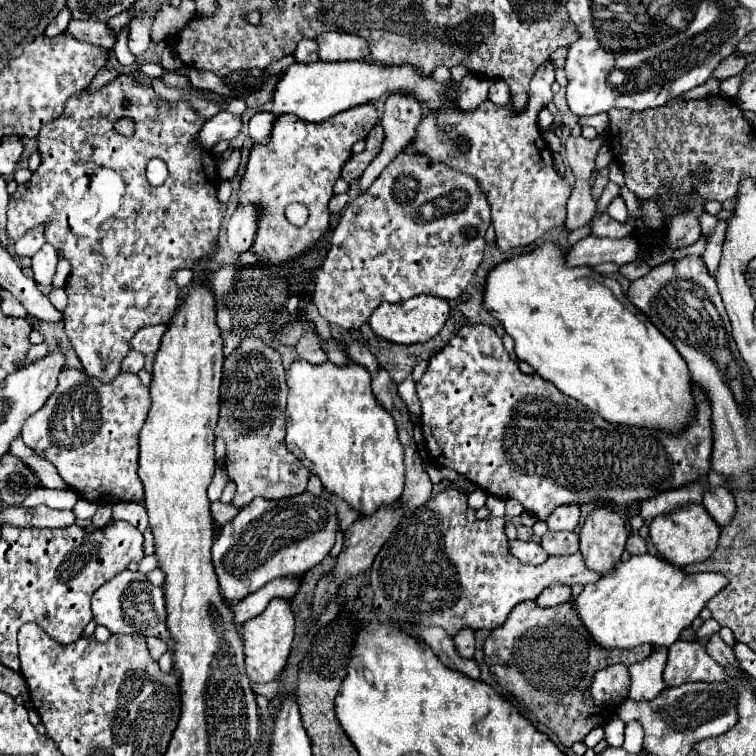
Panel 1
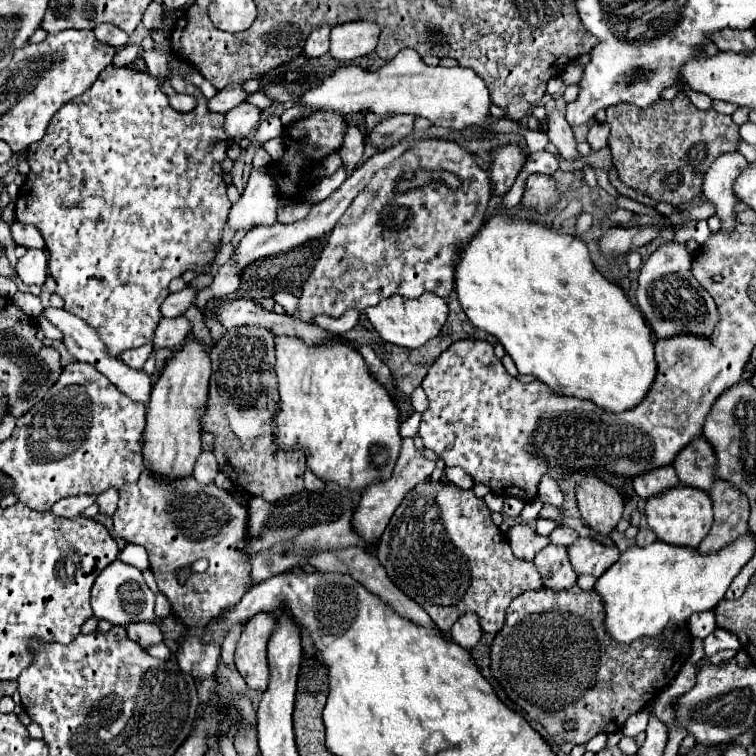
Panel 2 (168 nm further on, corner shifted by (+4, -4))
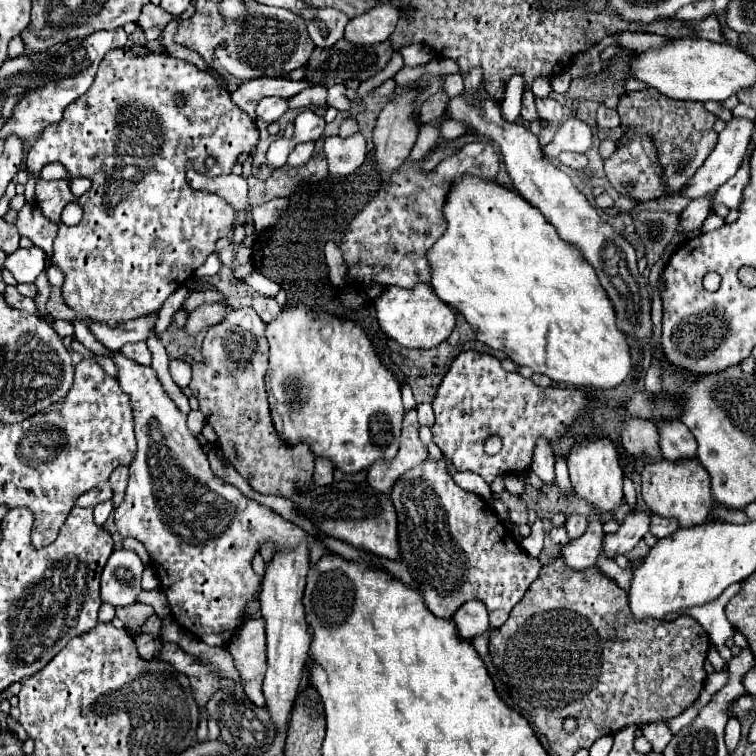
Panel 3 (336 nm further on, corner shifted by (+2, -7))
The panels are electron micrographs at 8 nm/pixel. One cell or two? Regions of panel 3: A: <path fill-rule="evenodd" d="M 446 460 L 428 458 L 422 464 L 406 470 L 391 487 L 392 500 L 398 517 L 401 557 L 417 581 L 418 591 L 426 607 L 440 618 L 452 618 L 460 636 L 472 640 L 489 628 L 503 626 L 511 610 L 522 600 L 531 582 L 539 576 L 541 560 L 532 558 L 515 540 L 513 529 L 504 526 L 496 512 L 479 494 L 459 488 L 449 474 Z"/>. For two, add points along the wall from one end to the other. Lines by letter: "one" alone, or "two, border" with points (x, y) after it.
A: two, border (452, 617), (453, 612), (464, 601), (478, 599), (485, 606), (489, 627)

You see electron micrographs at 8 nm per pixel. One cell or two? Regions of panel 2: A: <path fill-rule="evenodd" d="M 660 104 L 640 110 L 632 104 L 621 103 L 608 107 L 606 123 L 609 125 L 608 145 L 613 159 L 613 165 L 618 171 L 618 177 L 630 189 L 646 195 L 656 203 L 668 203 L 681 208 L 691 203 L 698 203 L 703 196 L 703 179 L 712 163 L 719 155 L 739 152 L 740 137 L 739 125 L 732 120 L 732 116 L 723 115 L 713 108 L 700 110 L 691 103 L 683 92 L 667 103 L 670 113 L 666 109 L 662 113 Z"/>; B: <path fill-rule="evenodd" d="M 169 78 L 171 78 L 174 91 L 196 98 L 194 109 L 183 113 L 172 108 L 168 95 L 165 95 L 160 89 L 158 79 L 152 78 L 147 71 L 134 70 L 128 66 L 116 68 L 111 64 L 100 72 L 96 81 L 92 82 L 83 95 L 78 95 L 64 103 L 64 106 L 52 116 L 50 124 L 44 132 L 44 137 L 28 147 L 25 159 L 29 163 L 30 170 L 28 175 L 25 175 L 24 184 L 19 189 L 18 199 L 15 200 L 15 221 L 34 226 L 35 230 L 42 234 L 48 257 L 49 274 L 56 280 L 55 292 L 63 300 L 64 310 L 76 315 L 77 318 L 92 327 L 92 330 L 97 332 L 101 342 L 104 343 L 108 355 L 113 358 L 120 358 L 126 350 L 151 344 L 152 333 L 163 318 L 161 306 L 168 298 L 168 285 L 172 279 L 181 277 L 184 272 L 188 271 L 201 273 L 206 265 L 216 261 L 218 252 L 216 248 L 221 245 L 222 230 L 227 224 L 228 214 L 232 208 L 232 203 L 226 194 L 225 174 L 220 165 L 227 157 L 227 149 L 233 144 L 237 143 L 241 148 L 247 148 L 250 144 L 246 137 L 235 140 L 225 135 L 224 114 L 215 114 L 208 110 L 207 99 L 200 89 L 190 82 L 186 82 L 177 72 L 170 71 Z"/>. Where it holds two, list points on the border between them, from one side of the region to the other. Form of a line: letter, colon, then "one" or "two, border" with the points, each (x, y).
A: one
B: one

